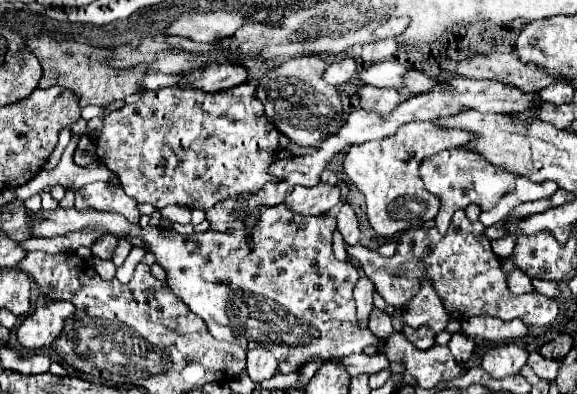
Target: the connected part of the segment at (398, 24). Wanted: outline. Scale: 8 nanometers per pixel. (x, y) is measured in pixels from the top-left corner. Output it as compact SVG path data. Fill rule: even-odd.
M389 19L385 25L381 25L379 29L377 29L377 39L387 39L387 37L395 37L395 35L399 35L403 29L405 29L405 25L407 25L407 21L405 19Z

